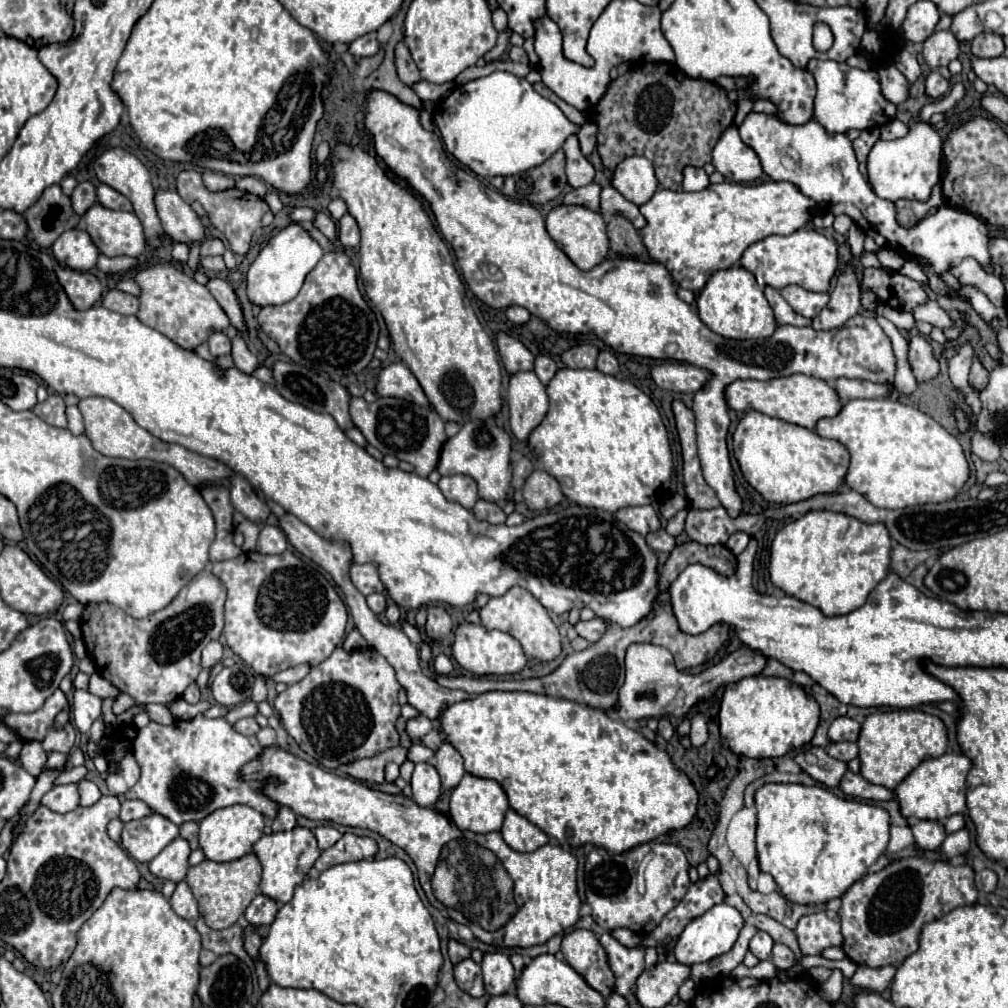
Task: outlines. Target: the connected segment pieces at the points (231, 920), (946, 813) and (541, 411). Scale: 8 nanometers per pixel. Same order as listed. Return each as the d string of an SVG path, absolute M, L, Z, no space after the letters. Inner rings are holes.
M248 853L228 863L216 863L216 861L204 859L202 863L190 867L186 873L186 881L194 897L198 899L200 915L206 919L206 925L210 925L212 929L226 929L234 925L238 917L244 915L250 901L258 895L260 877L262 877L262 867L254 853Z
M944 753L936 759L922 761L896 789L900 809L904 817L918 817L930 821L944 821L954 813L966 811L966 775L972 769L972 761L964 753Z
M518 371L510 375L506 401L510 409L512 433L520 441L526 441L530 429L534 429L534 425L538 425L538 421L542 421L546 415L546 387L540 383L534 371Z

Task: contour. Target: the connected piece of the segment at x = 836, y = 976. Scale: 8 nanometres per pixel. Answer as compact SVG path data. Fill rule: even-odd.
M834 969L834 971L832 971L832 977L830 977L826 983L822 983L820 995L826 997L826 1001L830 1001L830 1003L838 1001L838 999L840 999L840 993L842 993L842 983L844 983L842 971L840 971L840 969Z

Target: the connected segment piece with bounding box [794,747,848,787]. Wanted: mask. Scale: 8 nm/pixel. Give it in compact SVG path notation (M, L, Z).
M812 747L812 753L818 757L818 761L814 765L806 763L804 753L798 753L794 759L802 767L802 771L806 771L812 779L824 783L826 787L838 787L842 775L848 771L848 763L830 757L826 751L822 755L822 747Z

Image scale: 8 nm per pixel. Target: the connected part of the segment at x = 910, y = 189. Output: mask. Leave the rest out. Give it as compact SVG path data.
M916 123L910 127L910 133L894 141L876 141L868 153L868 181L874 193L888 201L898 199L928 199L932 187L940 179L940 147L942 141L938 133L928 123Z

